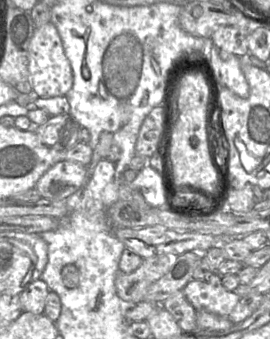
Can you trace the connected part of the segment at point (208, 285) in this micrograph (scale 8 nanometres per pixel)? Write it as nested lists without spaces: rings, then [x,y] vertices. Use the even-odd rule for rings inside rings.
[[[218,274],[202,281],[191,280],[183,289],[187,300],[196,311],[206,311],[228,317],[241,296],[229,291],[222,285],[222,277]]]

